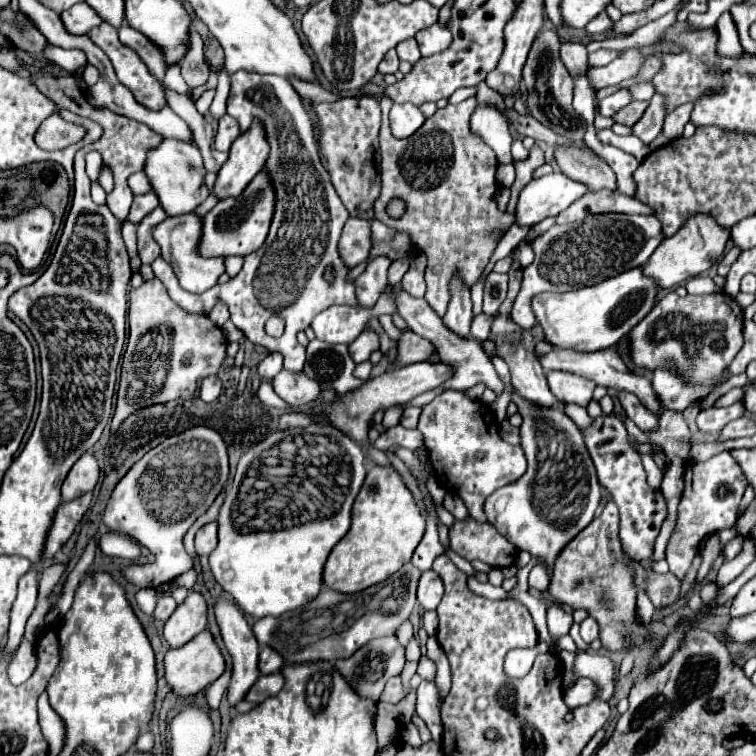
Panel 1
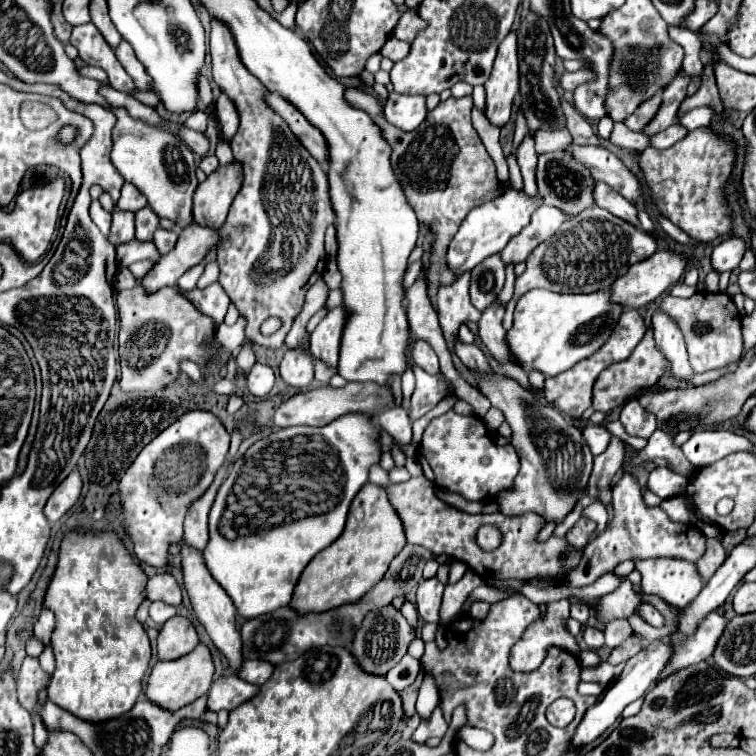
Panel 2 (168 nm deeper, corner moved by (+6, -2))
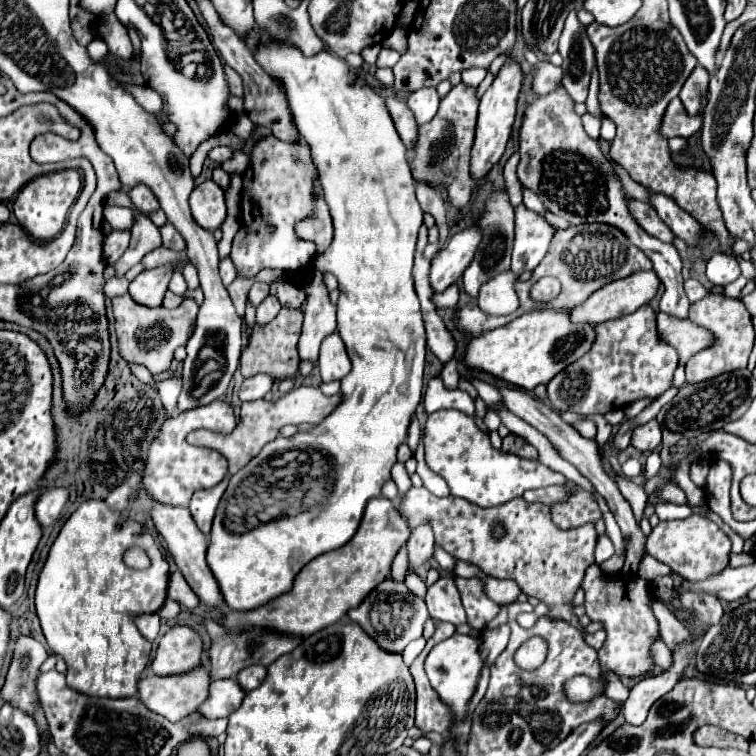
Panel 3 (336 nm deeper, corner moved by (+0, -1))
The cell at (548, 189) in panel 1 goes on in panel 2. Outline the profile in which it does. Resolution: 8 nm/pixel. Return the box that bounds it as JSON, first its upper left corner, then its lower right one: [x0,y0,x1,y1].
[447,190,541,276]

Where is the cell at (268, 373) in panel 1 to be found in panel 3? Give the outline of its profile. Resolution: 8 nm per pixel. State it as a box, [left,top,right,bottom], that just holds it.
[239,373,273,401]

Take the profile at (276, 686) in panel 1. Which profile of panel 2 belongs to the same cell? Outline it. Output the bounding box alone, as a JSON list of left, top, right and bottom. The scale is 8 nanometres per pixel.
[207,674,257,712]

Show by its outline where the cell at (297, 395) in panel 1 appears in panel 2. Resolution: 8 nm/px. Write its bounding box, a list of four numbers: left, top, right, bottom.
[281,350,313,388]

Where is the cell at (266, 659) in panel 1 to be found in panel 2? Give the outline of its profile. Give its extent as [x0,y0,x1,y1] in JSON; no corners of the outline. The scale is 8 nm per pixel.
[237,660,273,686]

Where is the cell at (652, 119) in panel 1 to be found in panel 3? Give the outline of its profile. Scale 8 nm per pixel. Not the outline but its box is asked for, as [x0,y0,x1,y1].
[679,65,709,117]

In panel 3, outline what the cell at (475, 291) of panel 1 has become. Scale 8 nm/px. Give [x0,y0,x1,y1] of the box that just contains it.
[441,357,459,389]

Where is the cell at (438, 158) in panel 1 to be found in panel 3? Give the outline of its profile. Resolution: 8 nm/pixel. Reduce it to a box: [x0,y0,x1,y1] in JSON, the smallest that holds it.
[409,83,487,209]

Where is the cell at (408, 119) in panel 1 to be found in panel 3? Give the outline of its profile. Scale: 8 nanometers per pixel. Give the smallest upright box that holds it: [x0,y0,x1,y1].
[407,87,439,125]

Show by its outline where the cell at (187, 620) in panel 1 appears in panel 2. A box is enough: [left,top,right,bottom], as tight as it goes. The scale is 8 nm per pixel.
[157,616,199,660]

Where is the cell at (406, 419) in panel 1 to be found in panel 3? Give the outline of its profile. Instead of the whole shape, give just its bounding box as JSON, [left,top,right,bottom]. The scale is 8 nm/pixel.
[423,377,475,415]

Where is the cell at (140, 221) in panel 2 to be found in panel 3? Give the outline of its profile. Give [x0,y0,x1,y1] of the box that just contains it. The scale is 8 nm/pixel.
[129,185,159,213]

